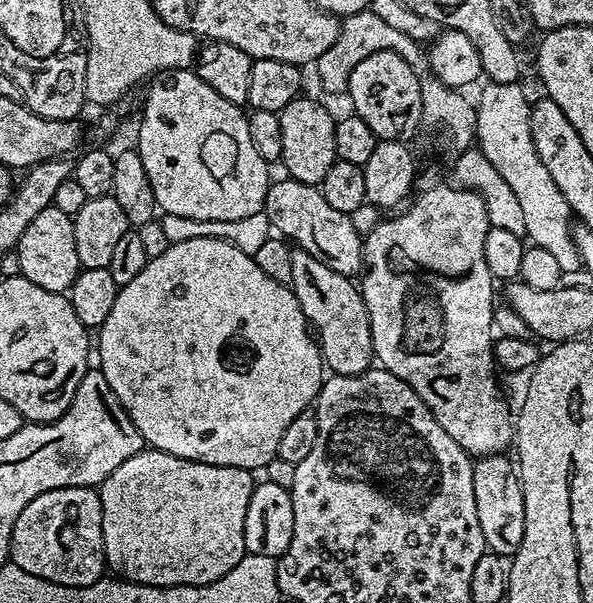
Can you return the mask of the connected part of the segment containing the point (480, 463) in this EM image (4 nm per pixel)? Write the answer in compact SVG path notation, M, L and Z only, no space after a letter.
M503 454L480 456L474 461L473 498L477 502L477 522L481 522L481 534L485 538L488 549L499 556L512 557L521 546L521 538L525 538L525 498L523 484L519 480L516 465L507 461Z

